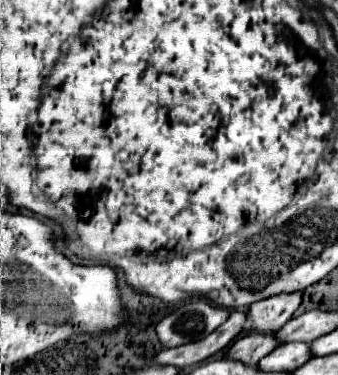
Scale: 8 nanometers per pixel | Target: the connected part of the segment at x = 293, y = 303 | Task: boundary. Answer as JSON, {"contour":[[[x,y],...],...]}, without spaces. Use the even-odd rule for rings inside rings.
{"contour":[[[301,291],[297,293],[281,293],[275,297],[267,297],[263,301],[255,301],[247,307],[247,319],[249,327],[245,327],[247,333],[275,333],[279,331],[297,311],[301,305]]]}

